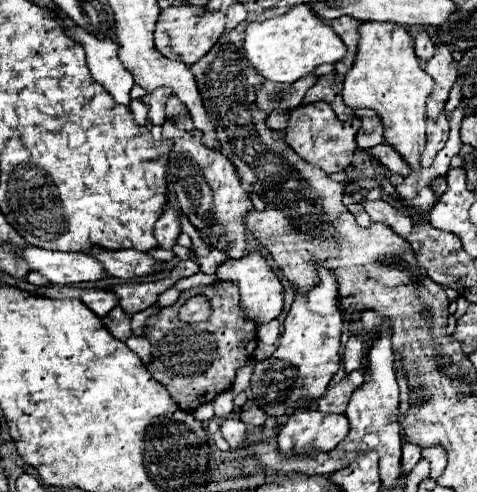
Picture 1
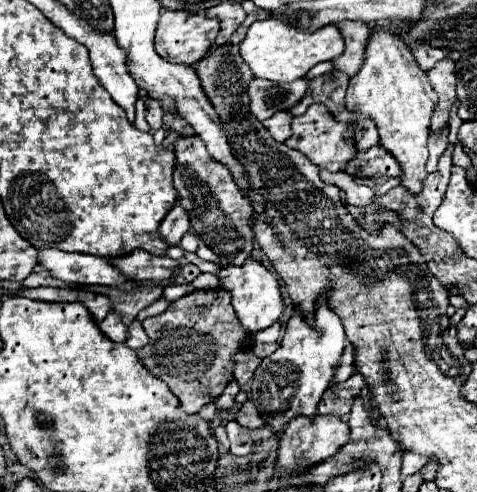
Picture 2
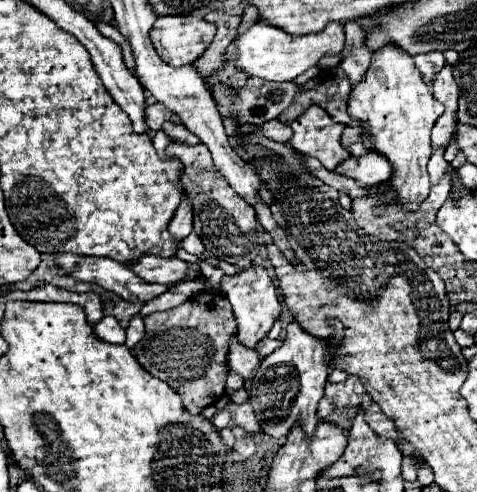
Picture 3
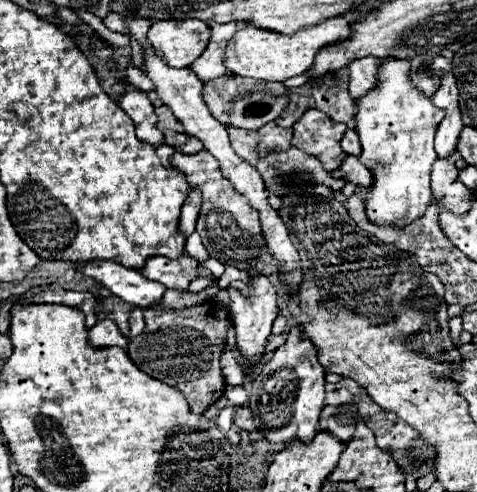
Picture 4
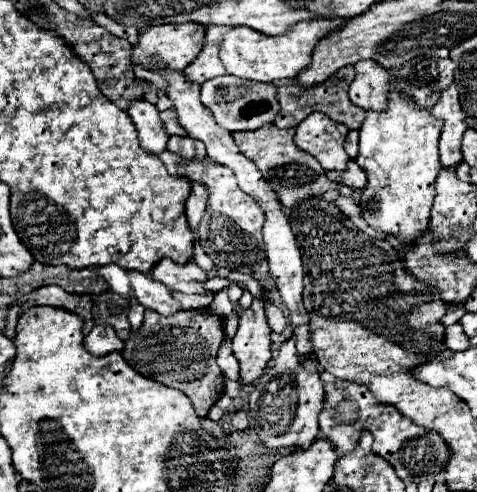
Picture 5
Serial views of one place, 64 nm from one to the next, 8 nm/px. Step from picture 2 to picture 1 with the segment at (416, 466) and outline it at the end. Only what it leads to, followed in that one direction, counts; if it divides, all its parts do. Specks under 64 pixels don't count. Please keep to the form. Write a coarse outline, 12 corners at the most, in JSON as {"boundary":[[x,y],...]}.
{"boundary":[[402,440],[402,472],[408,474],[422,458],[422,448]]}

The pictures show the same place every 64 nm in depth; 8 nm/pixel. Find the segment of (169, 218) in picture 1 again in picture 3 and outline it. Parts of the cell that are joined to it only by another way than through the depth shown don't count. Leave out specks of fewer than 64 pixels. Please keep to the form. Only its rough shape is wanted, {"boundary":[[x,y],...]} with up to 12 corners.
{"boundary":[[182,200],[168,230],[178,240],[192,232],[194,210]]}

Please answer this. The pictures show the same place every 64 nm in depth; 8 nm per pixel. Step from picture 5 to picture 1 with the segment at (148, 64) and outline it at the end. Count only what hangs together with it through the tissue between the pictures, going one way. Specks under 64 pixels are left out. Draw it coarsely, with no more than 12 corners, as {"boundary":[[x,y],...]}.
{"boundary":[[160,12],[156,48],[188,66],[222,36],[224,12]]}

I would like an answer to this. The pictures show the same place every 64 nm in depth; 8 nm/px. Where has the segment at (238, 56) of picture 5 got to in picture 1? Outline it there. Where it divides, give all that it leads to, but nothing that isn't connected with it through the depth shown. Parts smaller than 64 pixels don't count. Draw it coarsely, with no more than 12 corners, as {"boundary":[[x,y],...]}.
{"boundary":[[306,4],[246,28],[244,56],[292,84],[346,46]]}

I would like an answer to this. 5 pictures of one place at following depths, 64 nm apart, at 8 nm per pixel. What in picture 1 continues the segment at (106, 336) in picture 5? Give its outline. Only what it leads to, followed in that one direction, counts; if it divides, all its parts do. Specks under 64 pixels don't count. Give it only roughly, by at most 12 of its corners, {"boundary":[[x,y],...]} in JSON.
{"boundary":[[122,308],[102,320],[108,332],[126,342],[132,334],[130,318]]}

